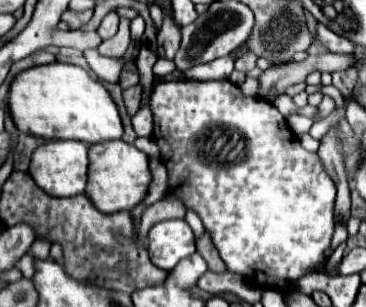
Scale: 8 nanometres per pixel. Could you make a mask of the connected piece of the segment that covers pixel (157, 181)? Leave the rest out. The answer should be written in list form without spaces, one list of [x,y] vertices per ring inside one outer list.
[[[149,158],[149,170],[151,170],[151,184],[149,184],[149,190],[145,194],[145,198],[133,208],[133,222],[135,222],[135,228],[139,226],[141,222],[141,214],[147,206],[151,206],[153,202],[161,200],[165,196],[165,188],[167,188],[167,168],[165,166],[151,166],[151,158]]]

